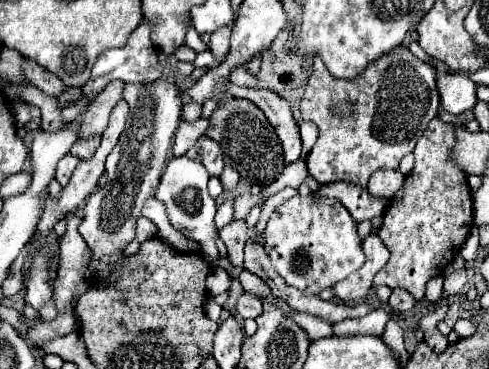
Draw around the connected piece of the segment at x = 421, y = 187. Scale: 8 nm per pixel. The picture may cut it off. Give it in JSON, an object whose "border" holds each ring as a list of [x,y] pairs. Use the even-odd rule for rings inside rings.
{"border":[[[439,117],[429,123],[427,131],[417,141],[417,147],[413,151],[413,171],[407,175],[403,189],[397,191],[383,215],[379,237],[389,247],[391,257],[387,265],[377,273],[373,287],[403,287],[417,301],[421,301],[425,283],[431,277],[439,275],[465,243],[473,227],[473,201],[465,171],[461,171],[451,161],[453,143],[453,125],[443,123]]]}

